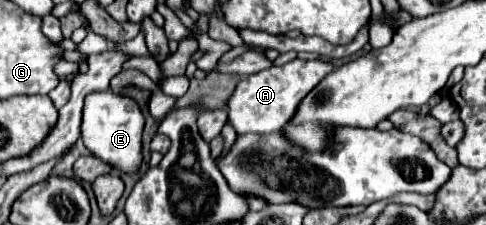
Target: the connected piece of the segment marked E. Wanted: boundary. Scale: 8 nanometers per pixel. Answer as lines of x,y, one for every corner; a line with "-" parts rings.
110,90
94,92
86,96
84,118
82,118
82,140
84,146
106,164
122,174
136,174
142,162
142,128
144,116
138,104
126,96
112,94

